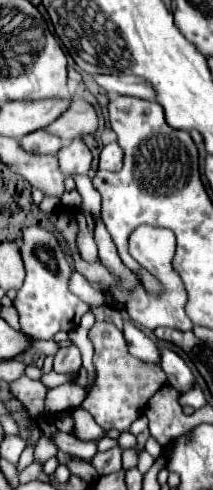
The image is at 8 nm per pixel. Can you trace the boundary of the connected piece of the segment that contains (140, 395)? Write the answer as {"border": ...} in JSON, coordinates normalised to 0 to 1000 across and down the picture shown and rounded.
{"border":[[[446,659],[418,676],[418,692],[446,708],[437,720],[437,745],[446,745],[446,778],[427,790],[427,802],[380,822],[390,835],[408,835],[455,867],[474,867],[493,880],[512,876],[568,876],[596,880],[615,871],[615,855],[634,855],[653,843],[681,839],[690,814],[709,814],[718,802],[756,794],[756,786],[784,778],[775,761],[737,745],[653,741],[624,724],[596,716],[596,700],[577,680],[531,659]]]}

